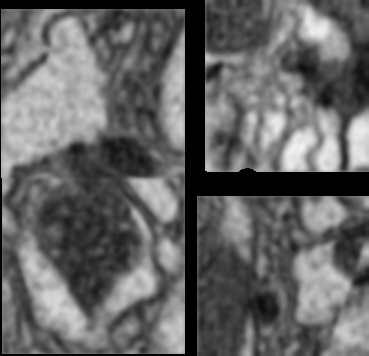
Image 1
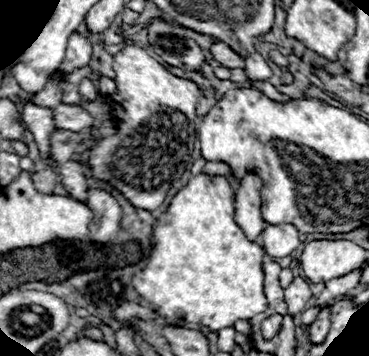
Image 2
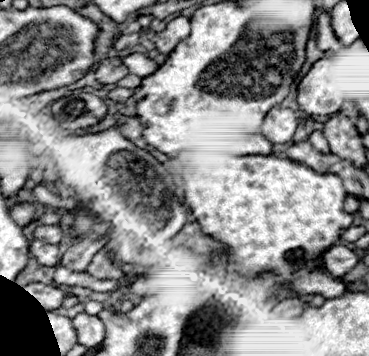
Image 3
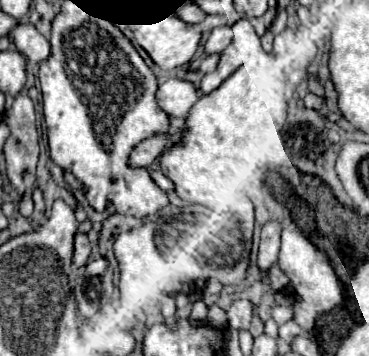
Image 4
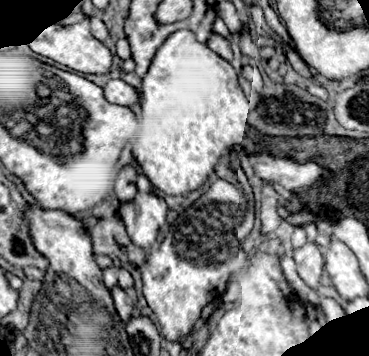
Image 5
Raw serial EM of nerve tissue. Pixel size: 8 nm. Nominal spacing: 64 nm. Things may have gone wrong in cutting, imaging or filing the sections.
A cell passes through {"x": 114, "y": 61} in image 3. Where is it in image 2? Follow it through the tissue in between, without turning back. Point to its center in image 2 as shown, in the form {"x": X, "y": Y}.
{"x": 228, "y": 59}

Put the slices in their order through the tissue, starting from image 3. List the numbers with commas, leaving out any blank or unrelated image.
3, 2, 4, 1, 5

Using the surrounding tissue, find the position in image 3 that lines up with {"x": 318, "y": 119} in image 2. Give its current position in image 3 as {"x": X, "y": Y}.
{"x": 188, "y": 40}

